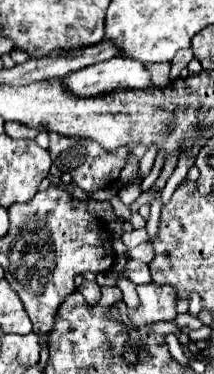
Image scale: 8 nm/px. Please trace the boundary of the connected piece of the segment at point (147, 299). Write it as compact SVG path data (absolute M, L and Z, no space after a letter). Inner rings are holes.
M150 282L136 286L136 290L140 296L140 308L128 310L134 328L144 328L162 320L174 320L178 316L178 292L172 286L158 286Z

